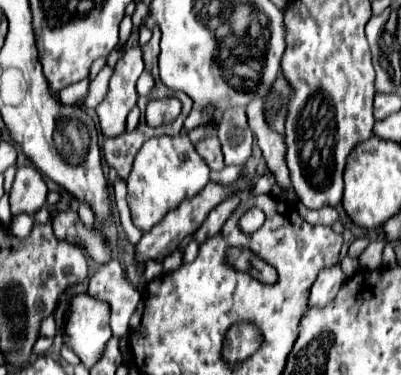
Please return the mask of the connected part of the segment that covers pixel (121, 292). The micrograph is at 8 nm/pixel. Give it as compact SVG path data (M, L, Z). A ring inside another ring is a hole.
M118 261L102 265L88 283L88 295L110 305L110 327L114 337L128 333L130 317L140 301L140 291L128 283Z

